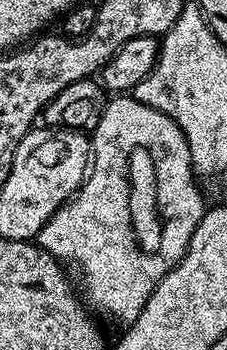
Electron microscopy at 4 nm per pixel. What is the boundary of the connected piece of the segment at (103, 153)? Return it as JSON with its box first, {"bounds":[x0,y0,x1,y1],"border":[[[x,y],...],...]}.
{"bounds":[37,93,205,325],"border":[[[123,93],[118,97],[108,98],[107,105],[104,107],[101,117],[97,121],[95,130],[90,132],[89,138],[91,140],[91,162],[87,177],[83,180],[83,184],[80,185],[79,190],[62,207],[55,210],[53,217],[49,217],[49,221],[39,230],[37,246],[64,264],[70,265],[72,263],[79,270],[79,275],[83,278],[83,291],[81,287],[81,295],[85,300],[86,306],[92,312],[100,311],[101,314],[108,315],[109,318],[123,323],[122,325],[129,325],[133,321],[137,321],[141,309],[145,309],[145,305],[149,301],[151,294],[155,292],[157,284],[170,271],[174,271],[175,266],[182,261],[189,241],[201,221],[205,204],[203,204],[203,195],[199,192],[198,185],[195,184],[197,176],[191,168],[189,145],[185,141],[185,137],[181,133],[179,126],[169,117],[165,117],[165,113],[161,113],[141,101],[137,101],[130,94]]]}

